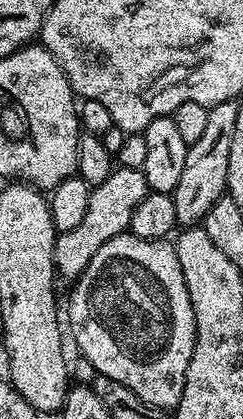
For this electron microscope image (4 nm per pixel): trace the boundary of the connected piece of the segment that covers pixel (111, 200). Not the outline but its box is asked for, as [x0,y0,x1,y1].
[53,166,151,284]

